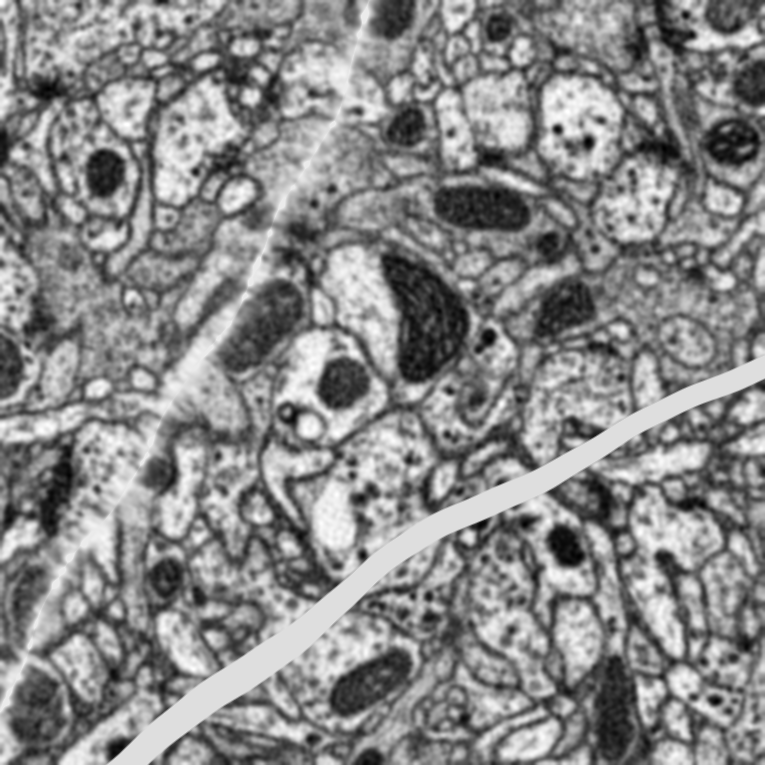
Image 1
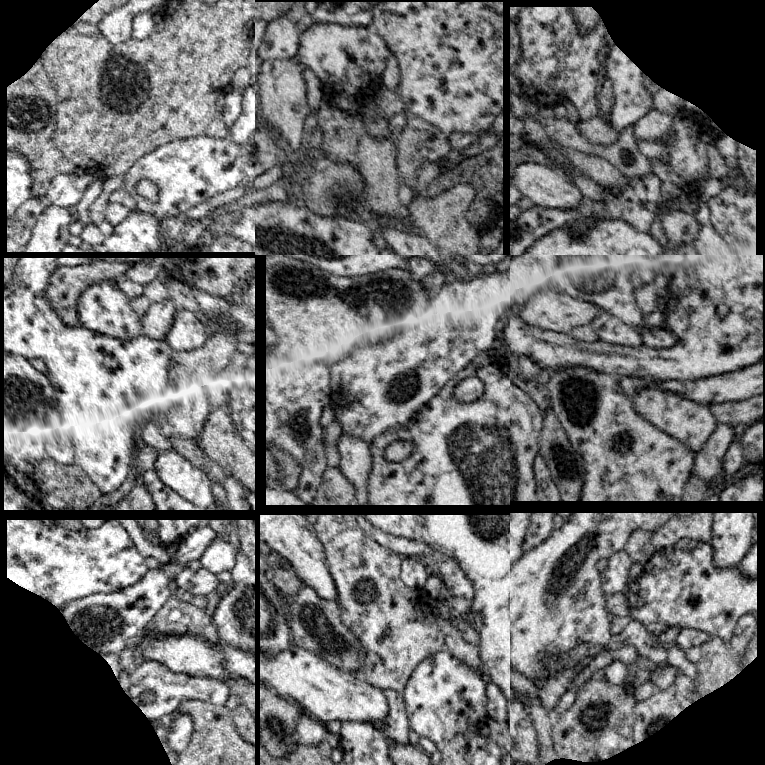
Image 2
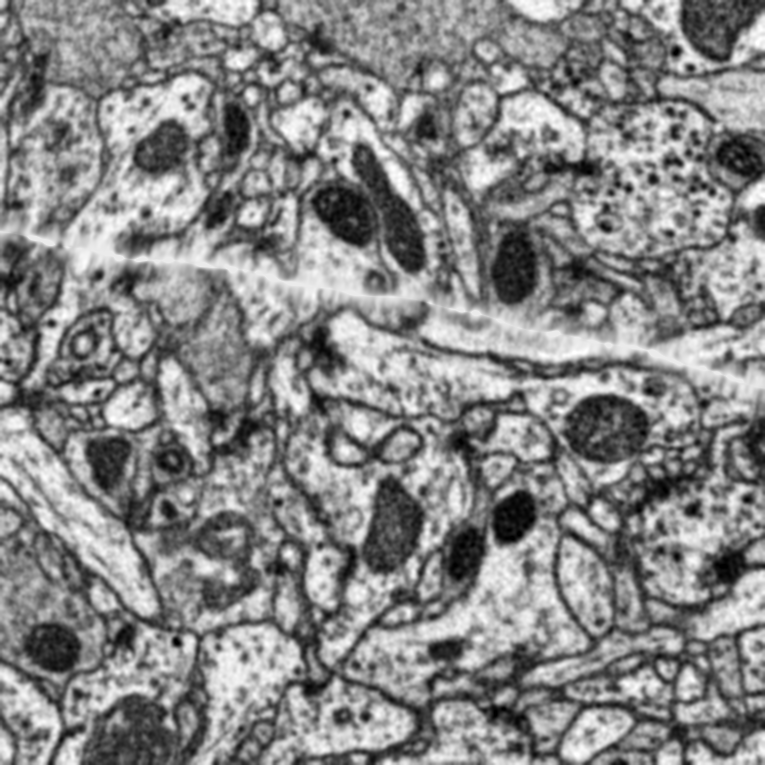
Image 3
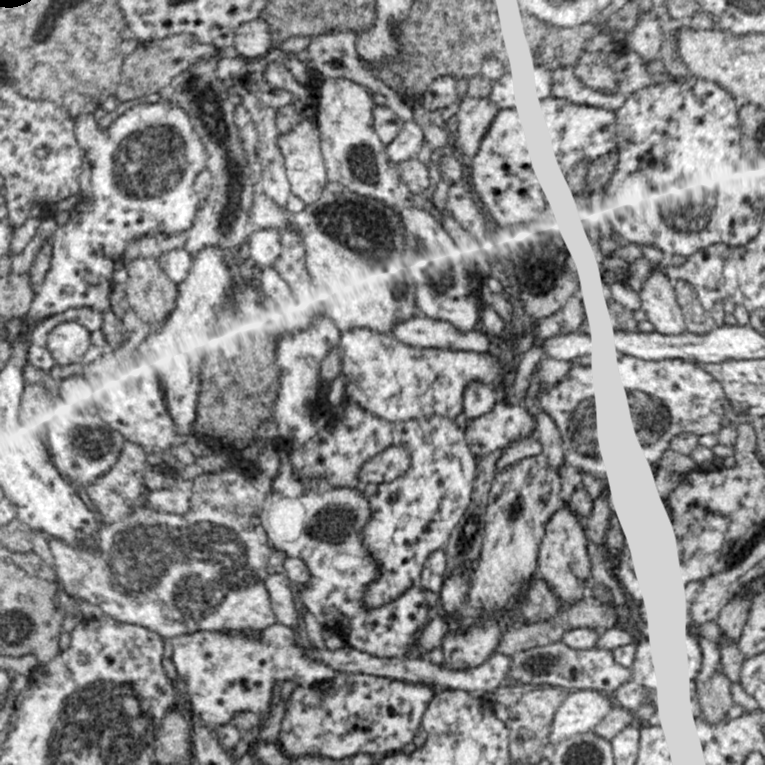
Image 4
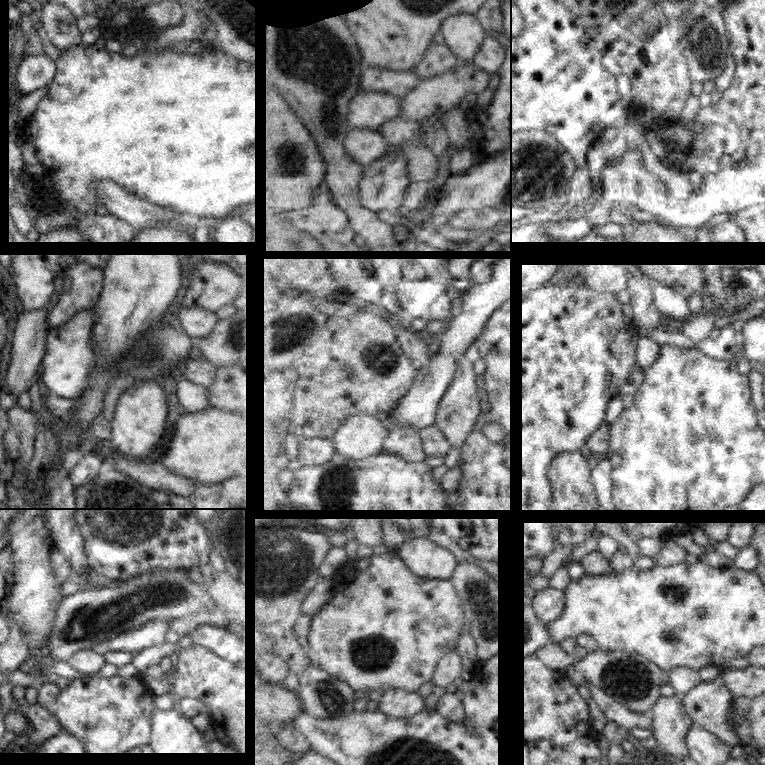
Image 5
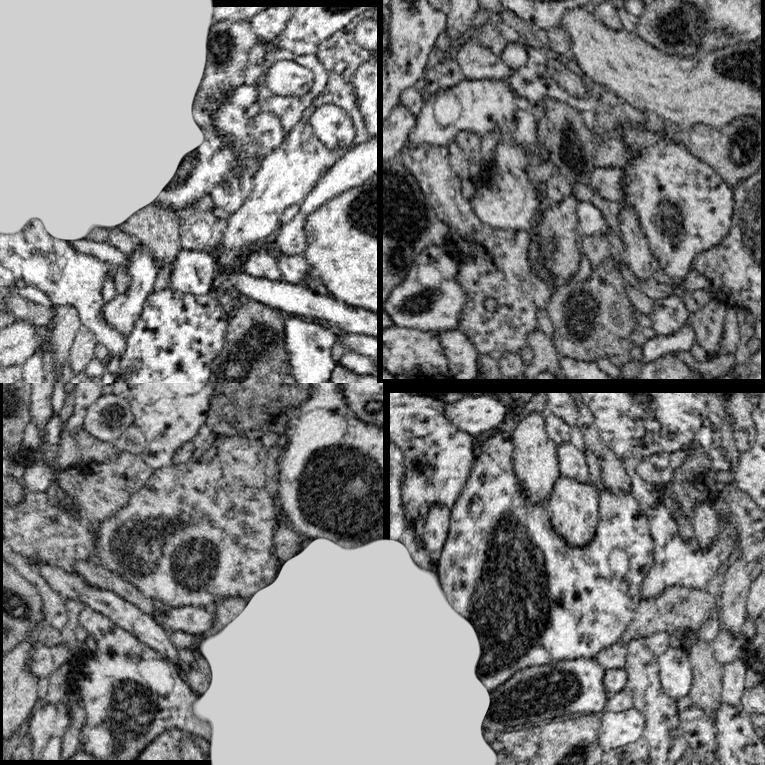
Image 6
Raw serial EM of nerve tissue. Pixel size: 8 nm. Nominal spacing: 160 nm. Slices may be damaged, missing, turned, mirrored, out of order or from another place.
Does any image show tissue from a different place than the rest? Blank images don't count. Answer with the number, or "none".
5

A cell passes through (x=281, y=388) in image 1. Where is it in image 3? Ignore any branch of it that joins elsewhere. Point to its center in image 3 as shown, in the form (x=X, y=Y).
(x=614, y=413)

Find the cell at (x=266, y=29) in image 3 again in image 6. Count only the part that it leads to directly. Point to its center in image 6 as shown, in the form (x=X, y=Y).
(x=269, y=23)

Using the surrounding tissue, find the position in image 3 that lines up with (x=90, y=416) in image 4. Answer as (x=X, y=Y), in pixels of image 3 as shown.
(x=99, y=422)

